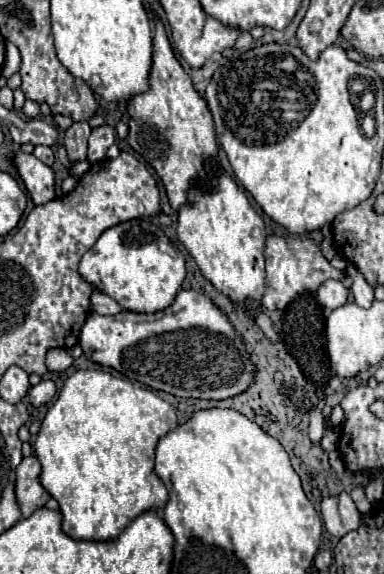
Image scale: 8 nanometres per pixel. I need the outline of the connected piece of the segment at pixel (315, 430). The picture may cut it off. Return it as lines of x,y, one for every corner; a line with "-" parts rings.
321,398
318,405
310,413
310,424
308,437
315,443
321,440
325,432
325,424
322,416
322,410
325,406
325,398

